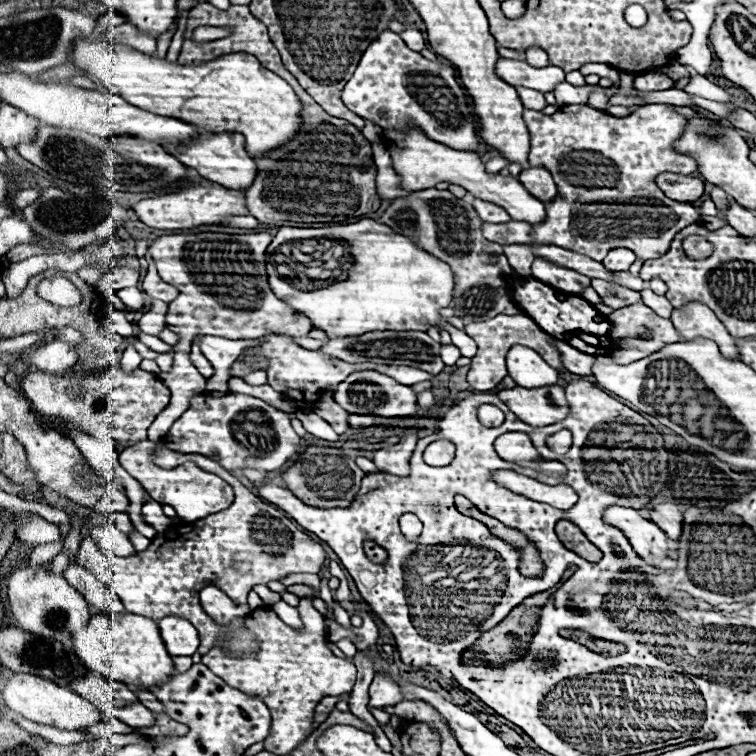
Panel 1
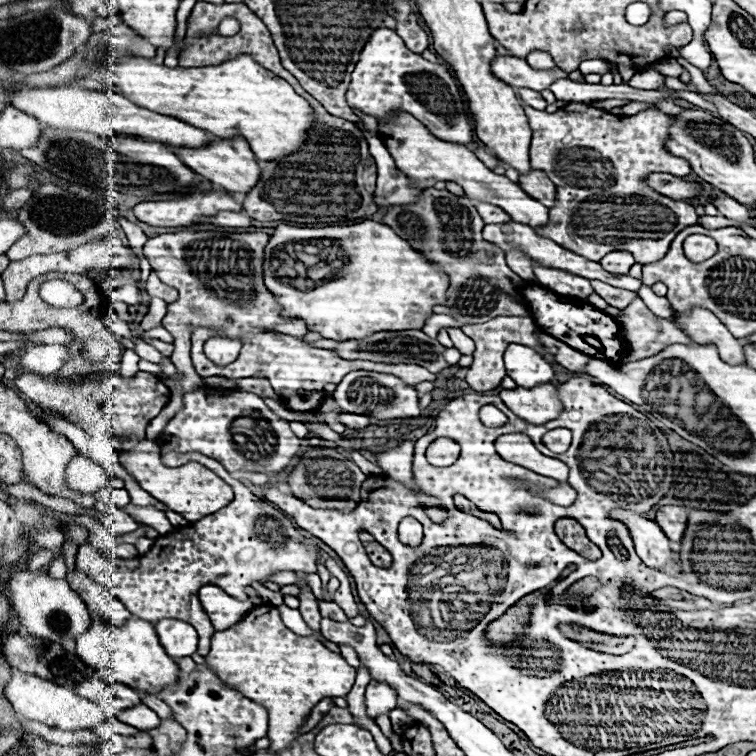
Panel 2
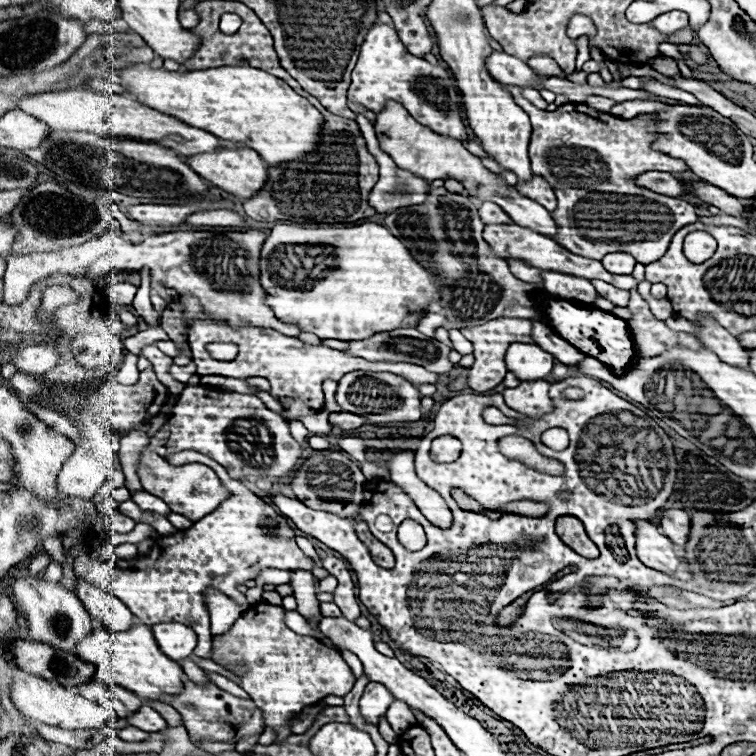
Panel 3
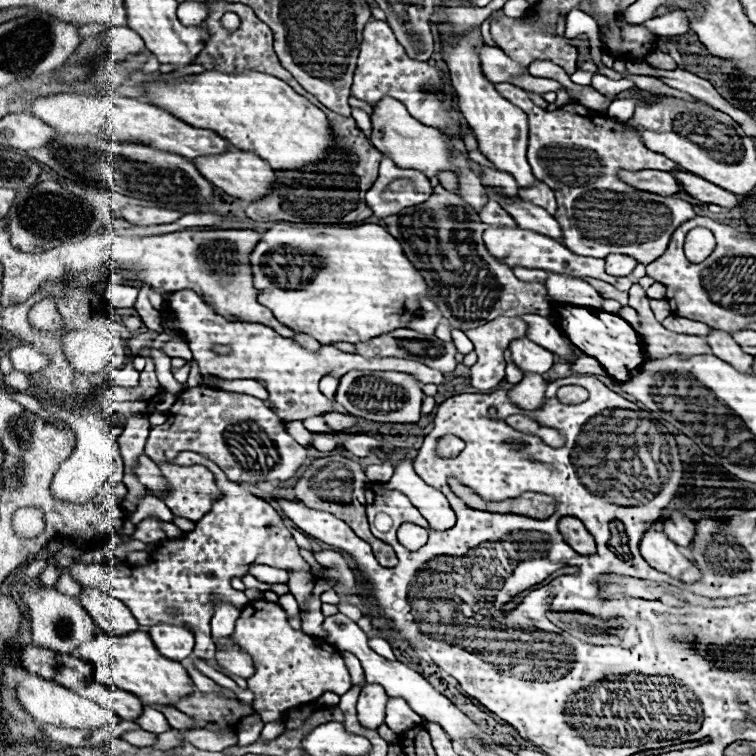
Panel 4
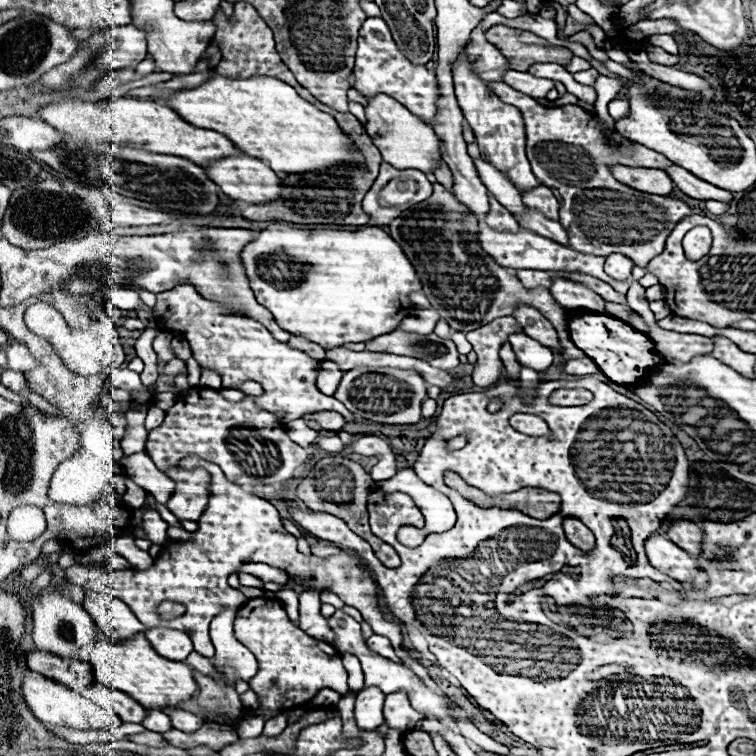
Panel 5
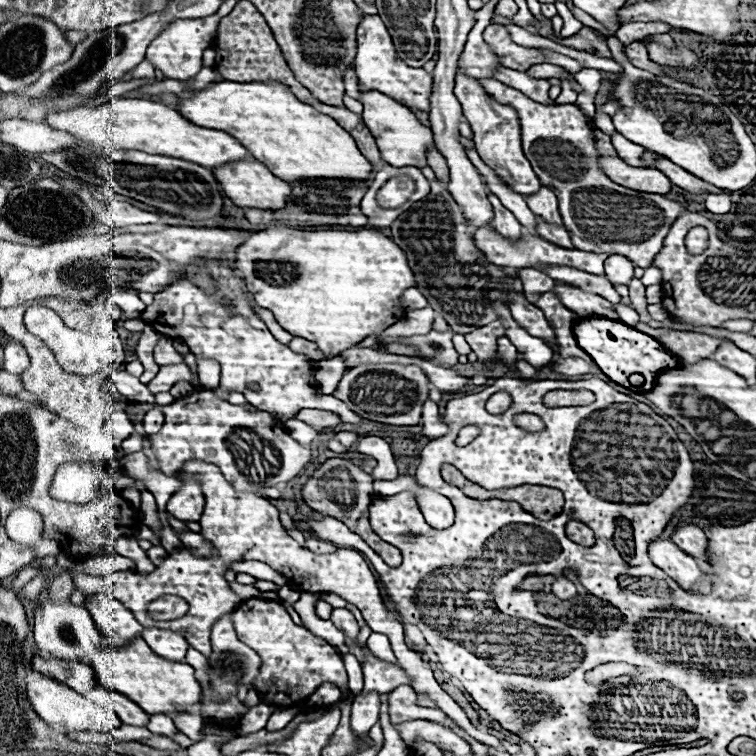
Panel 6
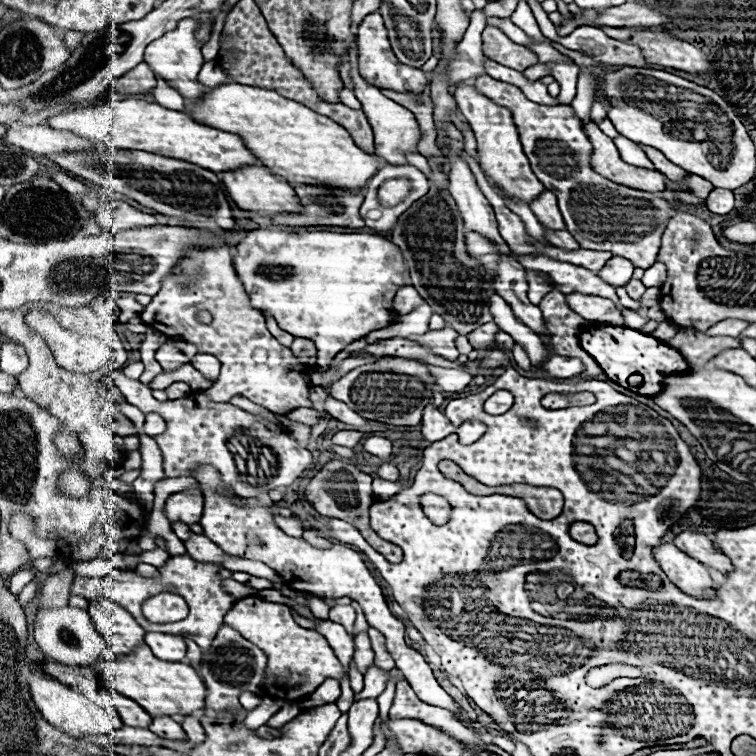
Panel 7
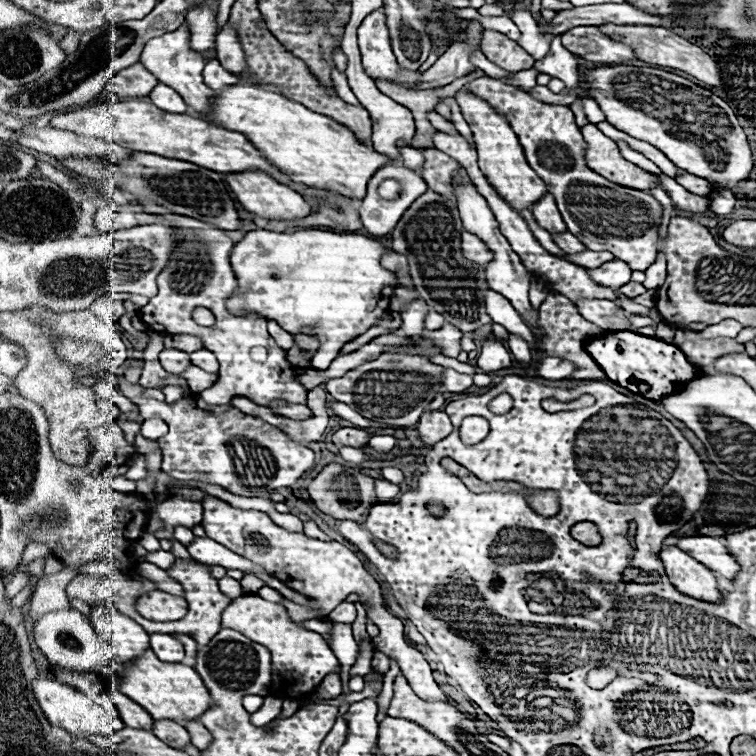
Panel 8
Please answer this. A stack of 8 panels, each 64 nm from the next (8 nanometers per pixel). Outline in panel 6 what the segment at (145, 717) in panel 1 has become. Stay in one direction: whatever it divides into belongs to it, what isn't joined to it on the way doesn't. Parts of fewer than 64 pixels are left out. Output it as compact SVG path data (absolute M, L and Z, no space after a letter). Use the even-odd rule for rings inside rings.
M152 714L146 728L150 732L154 732L154 734L162 734L162 736L168 736L168 738L178 734L178 728L174 726L174 720L170 716L166 716L166 714Z

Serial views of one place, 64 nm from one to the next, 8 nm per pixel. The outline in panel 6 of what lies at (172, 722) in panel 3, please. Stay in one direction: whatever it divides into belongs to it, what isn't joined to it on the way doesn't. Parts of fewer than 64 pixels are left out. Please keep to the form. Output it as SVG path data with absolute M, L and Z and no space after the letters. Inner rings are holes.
M182 712L182 714L176 714L176 716L174 716L174 724L176 724L176 728L178 728L182 734L186 734L190 740L194 740L194 742L202 740L202 728L204 728L202 716Z

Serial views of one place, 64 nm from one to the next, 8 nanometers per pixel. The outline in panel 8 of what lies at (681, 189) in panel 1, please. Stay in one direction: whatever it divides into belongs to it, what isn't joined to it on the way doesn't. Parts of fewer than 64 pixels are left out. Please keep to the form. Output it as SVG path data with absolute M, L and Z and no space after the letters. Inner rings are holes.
M586 124L582 128L582 134L588 144L586 148L588 166L600 176L604 176L606 180L626 186L626 188L634 188L634 190L646 190L652 184L660 182L654 174L644 172L642 168L624 160L616 142L604 136L602 132L598 132L594 124Z

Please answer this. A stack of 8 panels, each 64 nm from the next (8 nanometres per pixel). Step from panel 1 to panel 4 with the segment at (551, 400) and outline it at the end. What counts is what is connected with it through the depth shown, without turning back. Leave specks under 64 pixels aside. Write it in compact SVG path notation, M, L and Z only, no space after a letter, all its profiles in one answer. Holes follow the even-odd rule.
M524 374L524 378L508 394L516 406L524 410L536 410L544 404L544 390L546 390L546 380L542 376Z

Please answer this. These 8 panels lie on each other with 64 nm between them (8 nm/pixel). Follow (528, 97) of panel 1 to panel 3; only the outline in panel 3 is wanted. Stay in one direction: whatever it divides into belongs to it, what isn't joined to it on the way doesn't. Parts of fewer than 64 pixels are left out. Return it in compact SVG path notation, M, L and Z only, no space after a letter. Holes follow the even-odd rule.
M524 88L524 92L522 92L522 96L526 98L526 100L530 100L534 106L538 106L538 108L546 108L548 106L548 102L540 96L540 92L538 90L534 90L534 88Z

